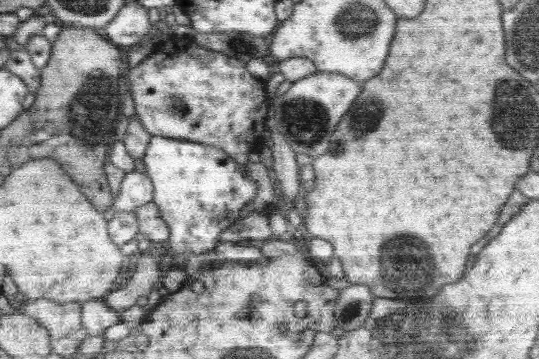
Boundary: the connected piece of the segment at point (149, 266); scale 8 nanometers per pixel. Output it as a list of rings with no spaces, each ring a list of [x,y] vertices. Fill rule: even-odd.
[[[157,253],[138,254],[138,258],[137,265],[131,267],[122,285],[103,299],[105,305],[116,312],[137,305],[138,298],[152,293],[154,285],[164,274],[158,266]]]

